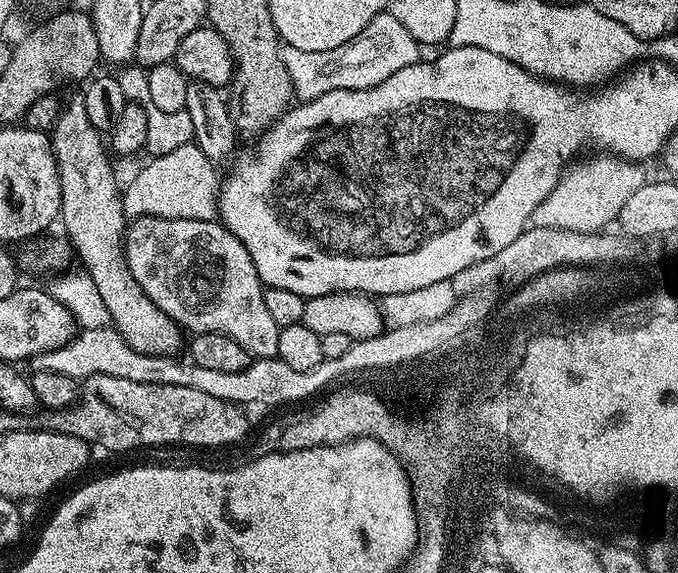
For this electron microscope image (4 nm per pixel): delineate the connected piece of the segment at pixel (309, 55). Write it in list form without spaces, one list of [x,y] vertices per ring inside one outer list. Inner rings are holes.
[[[382,11],[368,23],[362,34],[350,38],[350,42],[342,42],[342,46],[334,46],[334,50],[298,50],[284,44],[280,61],[286,66],[286,74],[290,74],[295,99],[307,102],[322,98],[322,94],[330,94],[332,90],[366,90],[378,86],[386,82],[390,74],[398,74],[398,70],[417,63],[421,59],[420,51],[421,45],[406,26]]]

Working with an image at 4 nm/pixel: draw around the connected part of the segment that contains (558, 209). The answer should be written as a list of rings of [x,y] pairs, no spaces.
[[[596,154],[585,164],[573,163],[565,167],[554,190],[537,206],[530,221],[533,228],[557,228],[581,233],[603,233],[608,223],[619,217],[622,205],[630,194],[645,184],[646,176],[639,163],[611,154]]]

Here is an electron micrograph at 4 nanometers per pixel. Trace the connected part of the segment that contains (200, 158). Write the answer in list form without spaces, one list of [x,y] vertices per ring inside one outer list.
[[[195,142],[179,145],[176,150],[161,156],[152,156],[150,161],[123,191],[124,213],[127,217],[157,216],[160,219],[198,219],[213,220],[218,216],[218,179],[217,169],[202,154]]]

